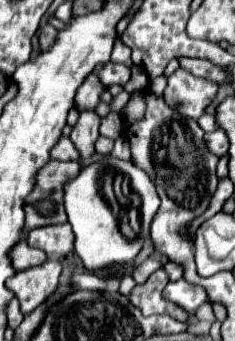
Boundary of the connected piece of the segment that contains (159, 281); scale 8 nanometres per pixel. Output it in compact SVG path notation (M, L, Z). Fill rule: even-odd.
M156 270L144 284L136 286L130 292L130 302L142 310L144 316L152 314L168 314L180 322L188 320L188 312L172 302L166 302L162 298L162 290L168 284L168 276L164 270Z

